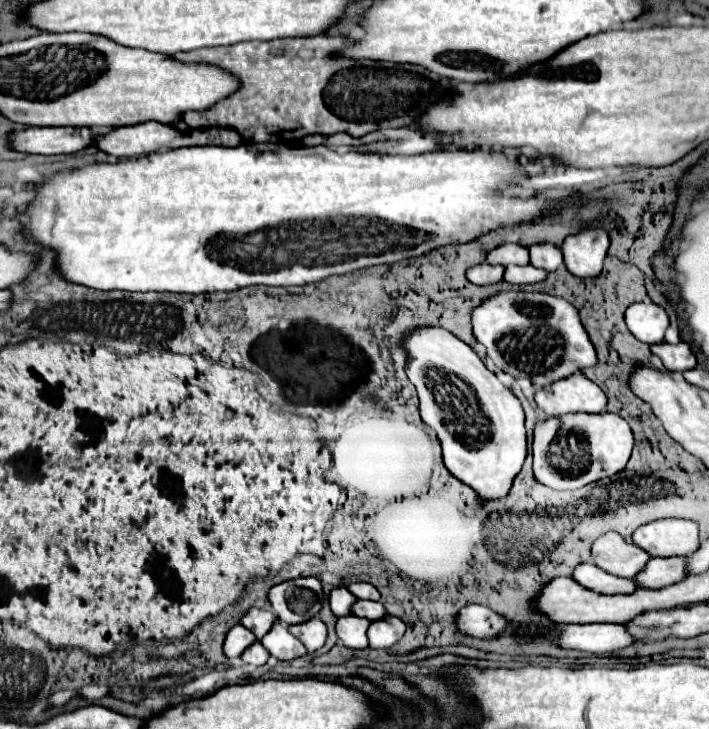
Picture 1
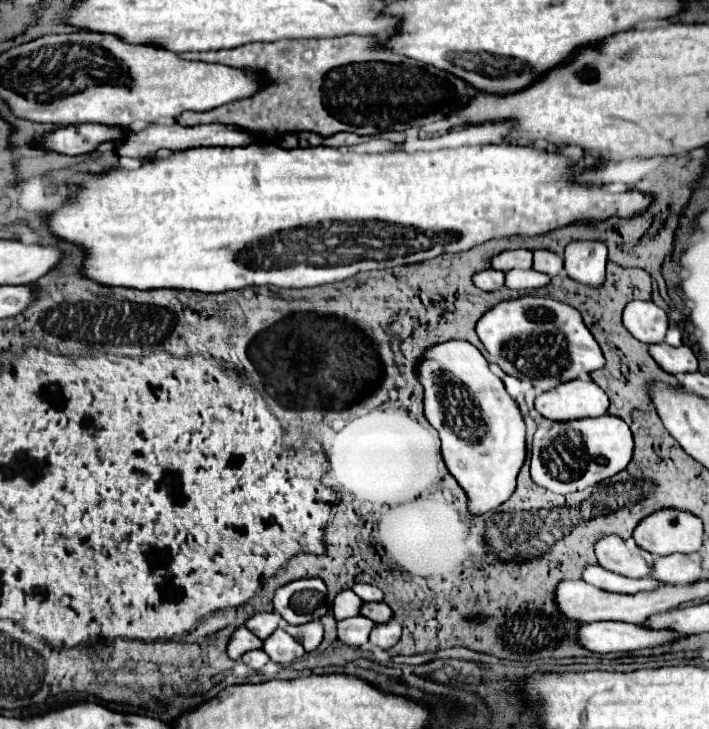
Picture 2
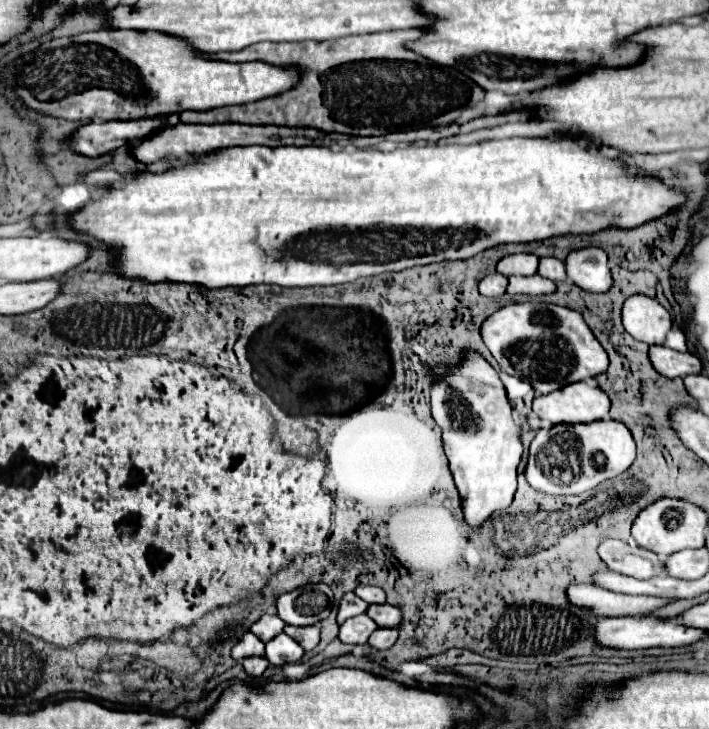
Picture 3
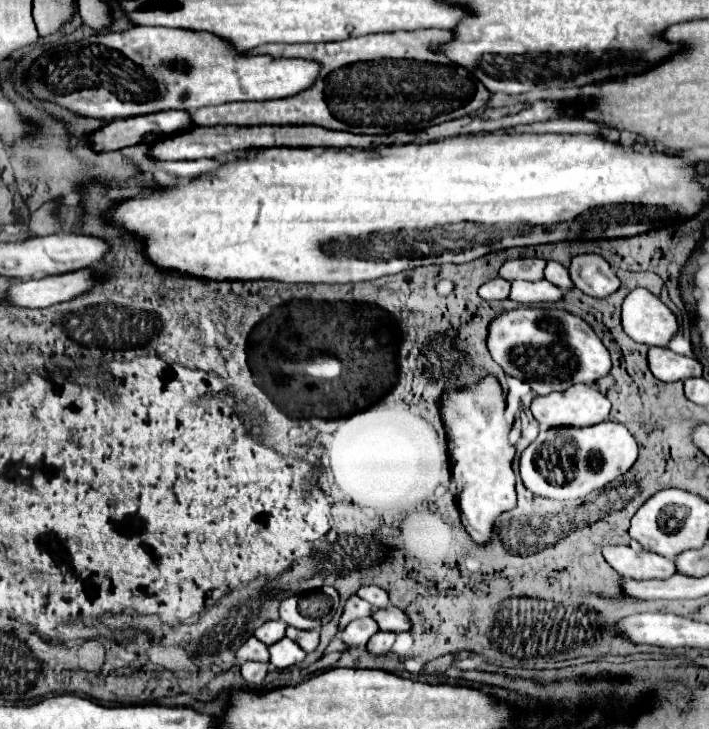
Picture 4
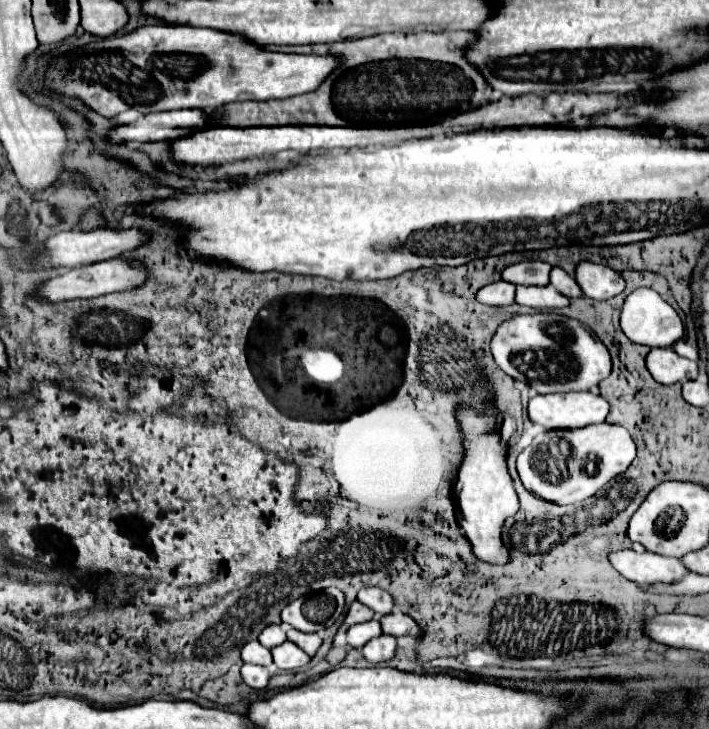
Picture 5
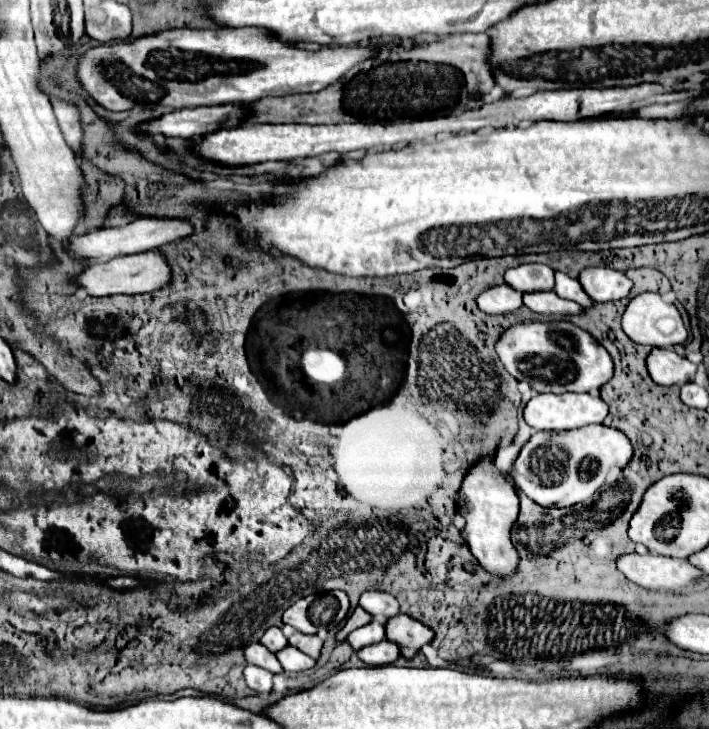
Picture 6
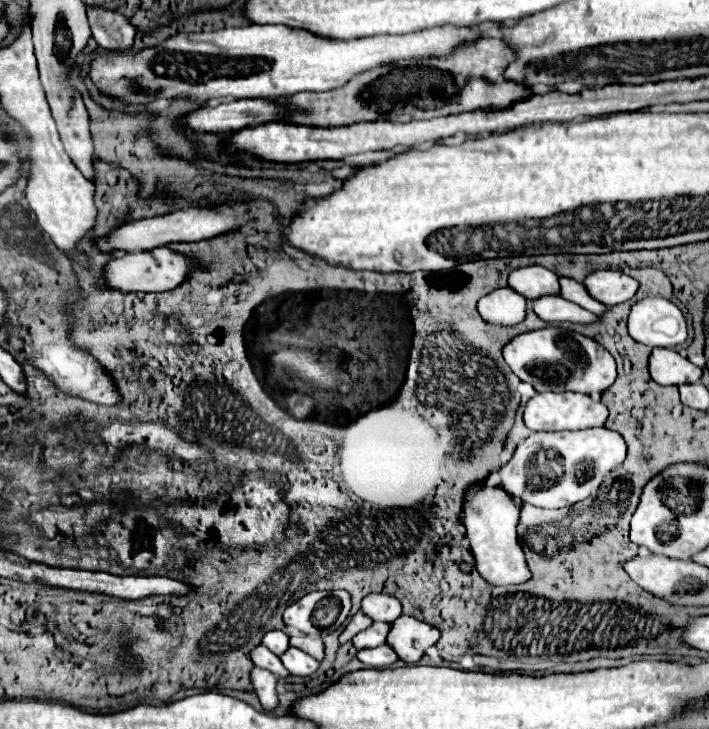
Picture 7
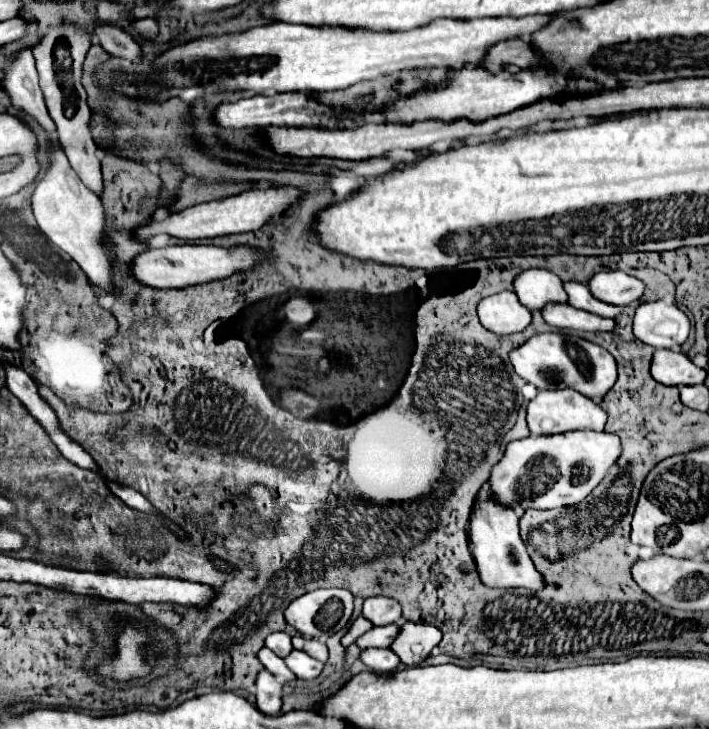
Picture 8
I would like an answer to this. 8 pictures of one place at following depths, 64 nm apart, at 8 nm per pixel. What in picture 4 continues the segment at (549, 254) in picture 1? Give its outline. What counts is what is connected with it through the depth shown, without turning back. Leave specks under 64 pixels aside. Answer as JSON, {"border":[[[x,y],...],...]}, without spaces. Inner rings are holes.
{"border":[[[554,260],[546,262],[544,278],[546,278],[548,282],[556,284],[556,286],[558,286],[558,288],[562,288],[562,290],[574,288],[574,284],[572,284],[572,280],[570,280],[570,276],[568,276],[568,270],[566,270],[560,262],[554,262]]]}

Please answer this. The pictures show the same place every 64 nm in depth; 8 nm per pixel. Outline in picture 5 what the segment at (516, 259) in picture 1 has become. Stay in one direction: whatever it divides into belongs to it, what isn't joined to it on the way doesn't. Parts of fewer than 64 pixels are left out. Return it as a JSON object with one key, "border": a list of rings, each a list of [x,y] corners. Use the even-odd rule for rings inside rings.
{"border":[[[524,260],[518,264],[510,264],[502,270],[502,278],[512,284],[548,284],[548,268],[552,268],[548,262],[542,260]]]}

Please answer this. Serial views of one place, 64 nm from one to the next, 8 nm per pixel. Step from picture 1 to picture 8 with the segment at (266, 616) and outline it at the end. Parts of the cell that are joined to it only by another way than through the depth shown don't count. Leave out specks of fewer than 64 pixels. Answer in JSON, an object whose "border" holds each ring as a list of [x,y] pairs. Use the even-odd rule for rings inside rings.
{"border":[[[272,632],[266,642],[264,642],[276,656],[284,658],[288,656],[288,652],[292,652],[292,644],[290,644],[290,636],[286,632]]]}

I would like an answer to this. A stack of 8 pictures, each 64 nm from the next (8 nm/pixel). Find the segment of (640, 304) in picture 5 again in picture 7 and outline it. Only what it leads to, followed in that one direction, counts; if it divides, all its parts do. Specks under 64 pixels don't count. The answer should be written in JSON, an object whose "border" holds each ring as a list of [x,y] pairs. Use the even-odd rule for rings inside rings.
{"border":[[[662,296],[644,298],[632,304],[626,326],[628,334],[646,346],[676,348],[688,336],[684,314]]]}

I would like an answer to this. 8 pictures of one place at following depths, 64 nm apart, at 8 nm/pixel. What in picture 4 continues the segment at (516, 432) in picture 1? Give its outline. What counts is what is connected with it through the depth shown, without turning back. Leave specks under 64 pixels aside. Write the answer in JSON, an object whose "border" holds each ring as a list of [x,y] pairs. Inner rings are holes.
{"border":[[[488,374],[472,386],[450,390],[448,396],[440,398],[436,404],[448,436],[452,478],[464,526],[474,542],[486,544],[492,536],[492,524],[496,518],[504,510],[516,506],[516,476],[512,470],[516,448],[510,442],[510,424],[504,418],[506,396],[500,382]]]}

